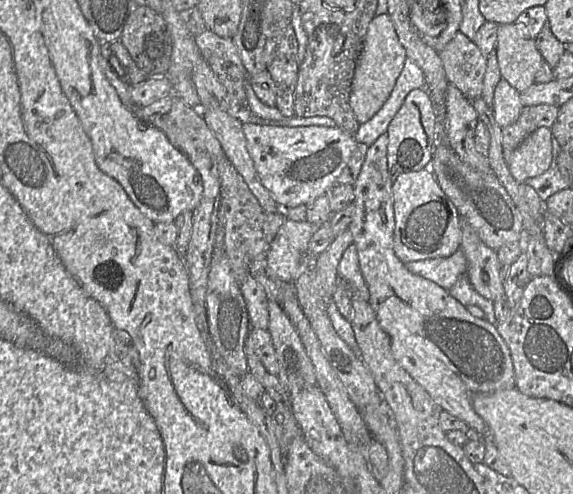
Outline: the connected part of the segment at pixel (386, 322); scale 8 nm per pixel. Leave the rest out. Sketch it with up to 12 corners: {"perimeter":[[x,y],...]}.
{"perimeter":[[388,135],[347,229],[393,357],[512,477],[477,394],[515,387],[496,323],[394,252]]}

